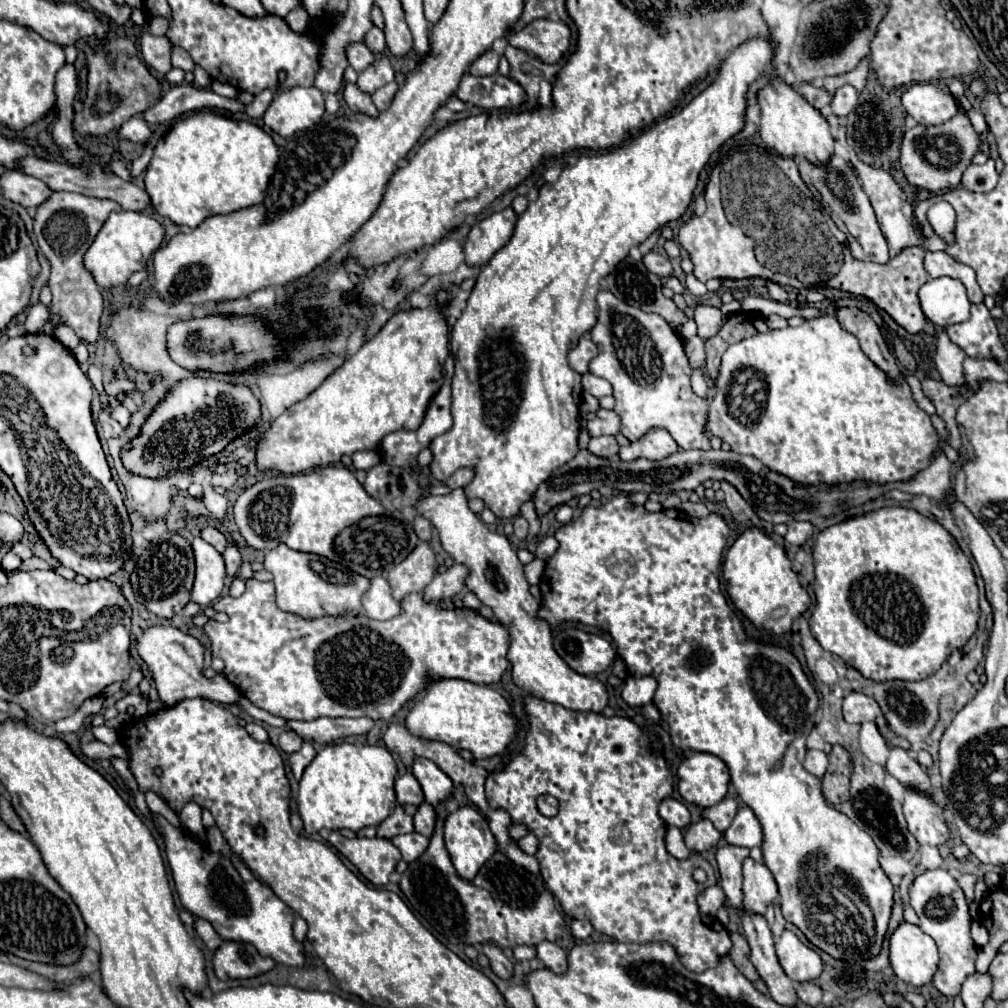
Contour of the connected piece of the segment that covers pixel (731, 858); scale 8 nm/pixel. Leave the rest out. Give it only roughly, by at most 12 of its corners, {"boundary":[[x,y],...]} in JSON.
{"boundary":[[722,846],[716,852],[720,886],[732,910],[744,908],[742,860],[748,848]]}

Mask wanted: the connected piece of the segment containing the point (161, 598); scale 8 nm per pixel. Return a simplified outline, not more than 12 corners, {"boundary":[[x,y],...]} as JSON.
{"boundary":[[180,534],[136,558],[134,592],[158,618],[188,604],[194,554]]}

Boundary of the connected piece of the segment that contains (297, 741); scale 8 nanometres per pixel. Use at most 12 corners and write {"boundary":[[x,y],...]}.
{"boundary":[[294,730],[280,734],[280,748],[286,754],[298,752],[302,738]]}

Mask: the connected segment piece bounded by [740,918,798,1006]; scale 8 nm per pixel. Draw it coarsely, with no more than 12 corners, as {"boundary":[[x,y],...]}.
{"boundary":[[740,918],[750,960],[770,996],[798,1002],[764,918]]}

